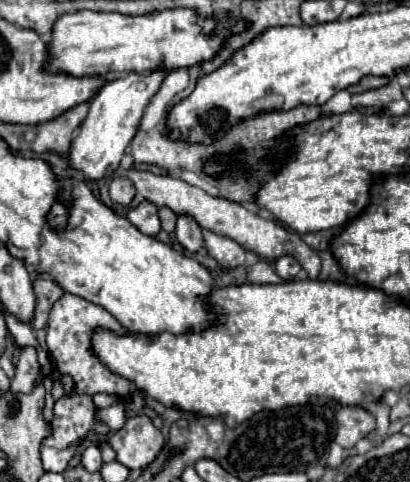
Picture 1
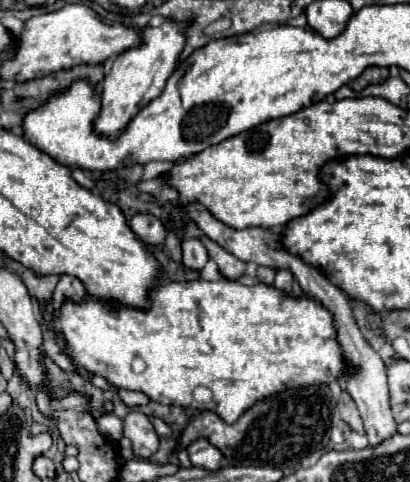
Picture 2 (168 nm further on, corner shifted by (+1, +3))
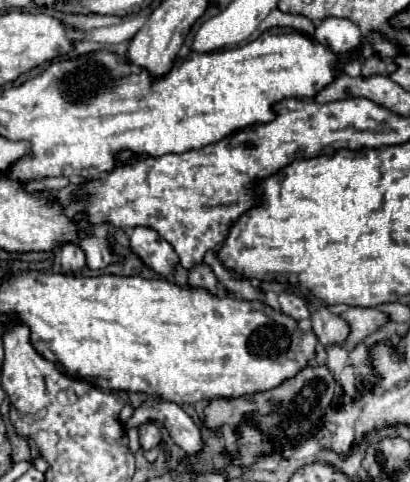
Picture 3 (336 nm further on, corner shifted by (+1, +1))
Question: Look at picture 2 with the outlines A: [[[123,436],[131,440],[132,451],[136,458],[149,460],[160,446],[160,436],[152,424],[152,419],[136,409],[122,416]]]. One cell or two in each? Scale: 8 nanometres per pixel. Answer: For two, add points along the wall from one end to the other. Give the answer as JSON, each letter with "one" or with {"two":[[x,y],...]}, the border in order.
{"A":"one"}

